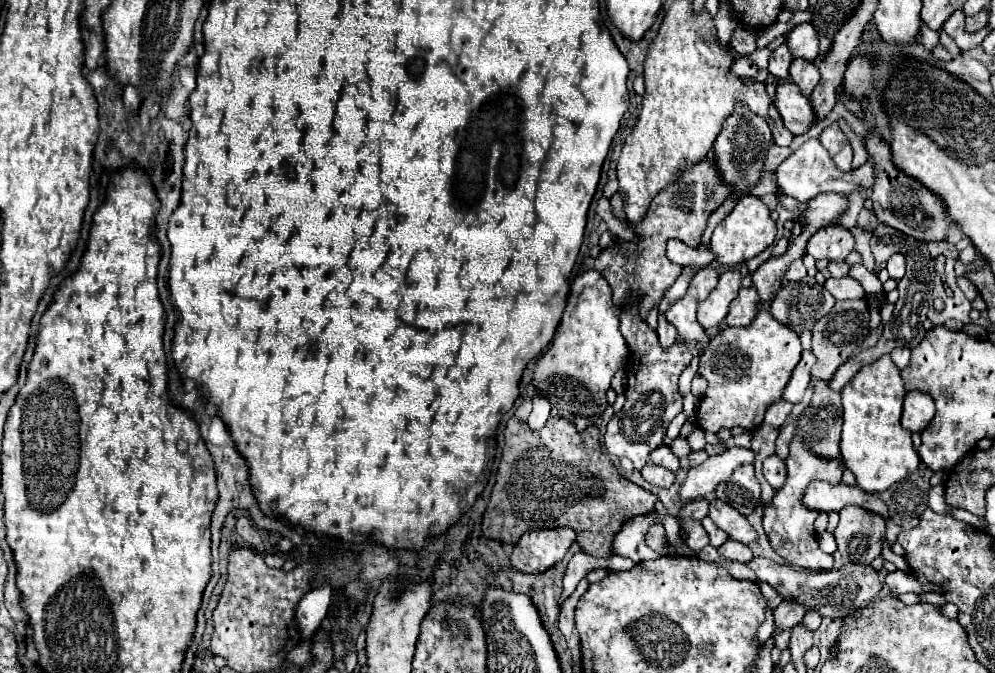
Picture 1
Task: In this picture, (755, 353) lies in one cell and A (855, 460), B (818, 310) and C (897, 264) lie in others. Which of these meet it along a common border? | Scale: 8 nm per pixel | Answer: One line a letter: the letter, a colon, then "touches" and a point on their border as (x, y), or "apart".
A: apart
B: touches (781, 322)
C: apart

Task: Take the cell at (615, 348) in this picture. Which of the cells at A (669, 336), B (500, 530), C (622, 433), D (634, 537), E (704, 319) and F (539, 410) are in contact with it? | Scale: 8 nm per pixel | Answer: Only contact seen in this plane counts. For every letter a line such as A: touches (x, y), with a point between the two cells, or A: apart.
A: apart
B: touches (573, 423)
C: touches (625, 341)
D: apart
E: apart
F: touches (547, 398)

